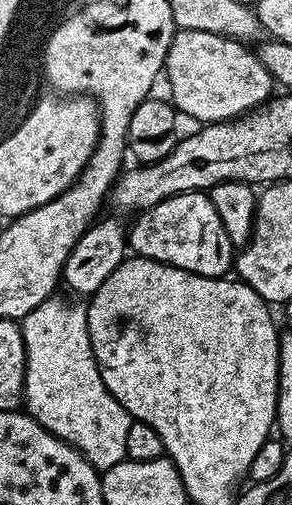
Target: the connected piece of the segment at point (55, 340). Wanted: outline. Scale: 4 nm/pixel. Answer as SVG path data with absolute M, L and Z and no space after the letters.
M59 297L46 298L37 308L33 308L33 312L21 319L25 340L25 410L33 420L37 420L37 424L41 424L41 428L45 428L62 442L69 443L87 457L91 466L105 472L127 458L125 434L127 424L133 419L131 413L111 395L109 388L105 388L105 380L101 380L101 372L93 356L93 344L89 340L86 305L70 297Z

